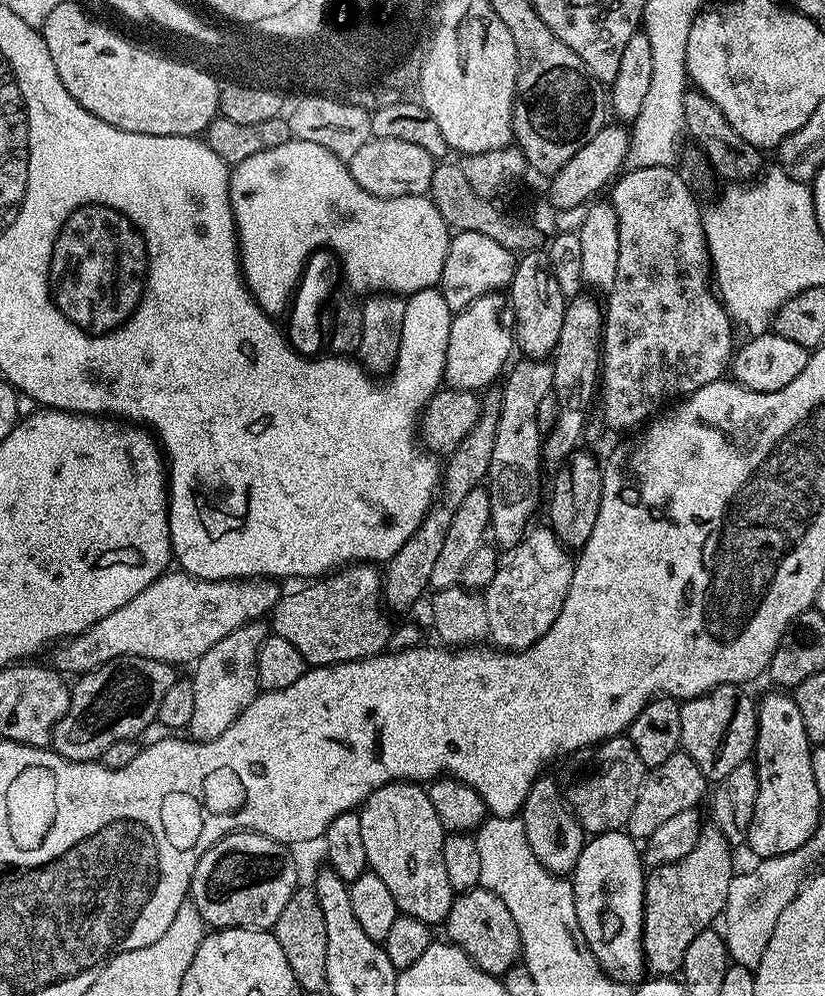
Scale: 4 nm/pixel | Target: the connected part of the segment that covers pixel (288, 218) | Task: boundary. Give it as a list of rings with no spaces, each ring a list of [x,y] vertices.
[[[295,138],[280,143],[273,143],[258,154],[250,154],[246,162],[238,162],[228,178],[230,206],[240,246],[240,271],[248,293],[267,316],[279,317],[279,312],[281,315],[289,307],[305,262],[321,250],[331,250],[340,259],[342,276],[348,279],[353,293],[395,294],[407,298],[413,292],[439,285],[442,266],[446,266],[450,229],[431,198],[427,195],[375,196],[354,182],[347,163],[330,154],[326,146]]]

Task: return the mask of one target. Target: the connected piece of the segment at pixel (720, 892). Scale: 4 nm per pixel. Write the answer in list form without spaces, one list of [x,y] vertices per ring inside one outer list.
[[[714,826],[701,827],[700,837],[694,846],[694,850],[690,850],[690,854],[686,854],[686,858],[682,858],[677,864],[663,864],[661,868],[652,868],[647,873],[644,882],[644,933],[642,934],[642,950],[644,951],[644,963],[649,973],[655,974],[660,978],[672,978],[677,975],[682,966],[682,958],[686,958],[686,949],[690,947],[690,942],[694,942],[694,938],[698,938],[698,934],[702,934],[702,930],[713,927],[721,919],[722,913],[727,906],[727,891],[730,888],[730,882],[734,875],[732,868],[732,852],[733,845],[728,843],[728,839],[722,834],[722,830],[718,830]]]

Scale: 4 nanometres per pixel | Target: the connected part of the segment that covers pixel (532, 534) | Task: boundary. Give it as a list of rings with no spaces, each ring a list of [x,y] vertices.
[[[533,527],[524,539],[507,553],[508,561],[497,570],[488,584],[488,589],[482,592],[488,619],[488,636],[491,643],[501,650],[522,652],[525,648],[534,646],[550,626],[554,626],[554,618],[562,610],[562,602],[566,602],[566,594],[570,590],[570,578],[574,556],[569,549],[560,543],[551,527]]]

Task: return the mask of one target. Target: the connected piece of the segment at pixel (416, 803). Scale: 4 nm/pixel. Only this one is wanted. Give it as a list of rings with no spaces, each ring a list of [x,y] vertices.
[[[396,780],[374,790],[358,811],[369,869],[386,882],[386,890],[394,894],[397,909],[429,926],[443,925],[454,893],[442,863],[446,829],[430,802],[427,787],[411,780]]]

